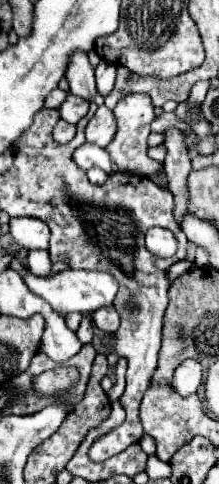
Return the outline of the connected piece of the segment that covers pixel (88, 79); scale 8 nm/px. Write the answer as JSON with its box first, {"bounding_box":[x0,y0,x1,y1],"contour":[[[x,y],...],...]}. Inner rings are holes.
{"bounding_box":[65,52,97,100],"contour":[[[75,52],[71,56],[71,62],[67,64],[67,74],[65,74],[67,82],[69,82],[69,88],[71,88],[71,94],[79,96],[79,98],[85,98],[89,100],[91,96],[97,94],[97,88],[95,88],[95,76],[93,76],[93,68],[87,60],[87,54],[83,52]]]}

